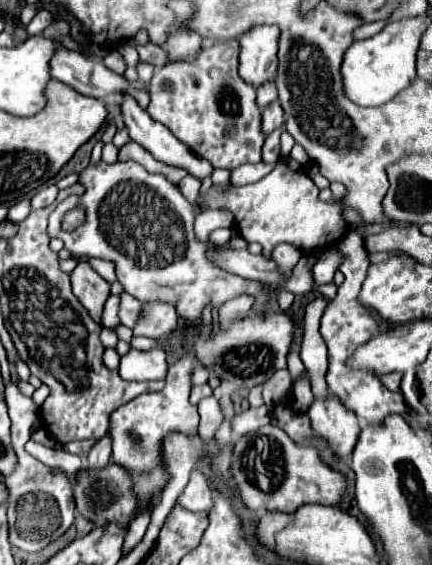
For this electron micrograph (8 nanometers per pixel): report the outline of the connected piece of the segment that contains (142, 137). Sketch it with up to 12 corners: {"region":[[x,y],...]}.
{"region":[[133,95],[121,115],[129,137],[155,159],[203,179],[209,161],[153,121]]}

